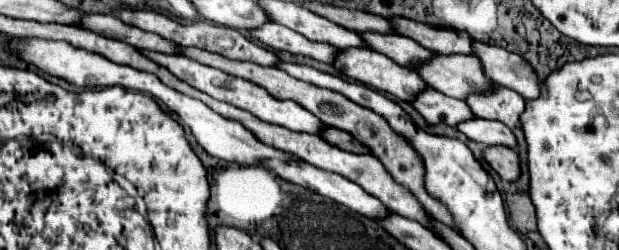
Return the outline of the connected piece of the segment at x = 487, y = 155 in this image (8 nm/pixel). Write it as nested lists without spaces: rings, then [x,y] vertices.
[[[491,145],[485,147],[483,159],[491,165],[493,171],[499,173],[501,179],[505,181],[515,181],[519,175],[519,157],[513,149],[503,147],[503,145]]]

